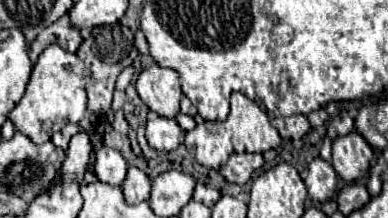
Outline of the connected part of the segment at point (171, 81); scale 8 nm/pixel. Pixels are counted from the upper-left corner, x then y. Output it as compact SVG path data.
M152 65L138 75L136 91L150 111L162 117L176 117L180 113L180 79L174 69Z

